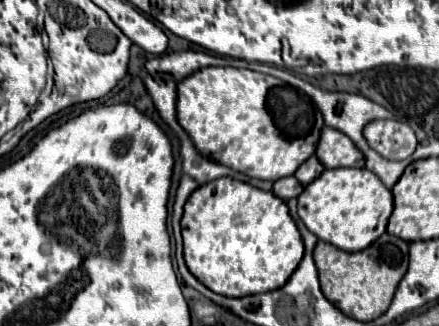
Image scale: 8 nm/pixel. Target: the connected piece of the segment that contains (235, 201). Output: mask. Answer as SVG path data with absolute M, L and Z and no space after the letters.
M233 178L199 186L185 202L181 226L185 264L191 274L209 290L229 298L281 288L303 258L303 242L287 204L271 192Z

